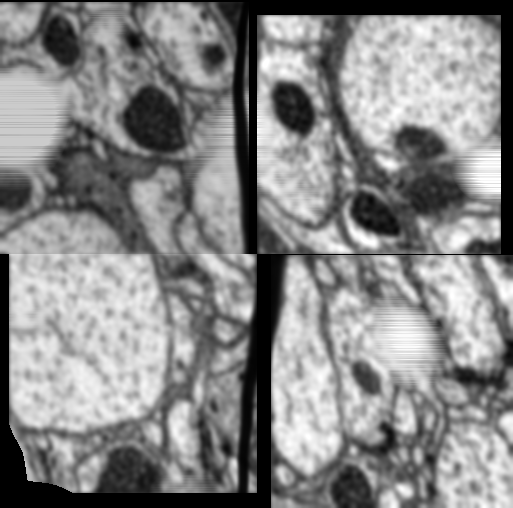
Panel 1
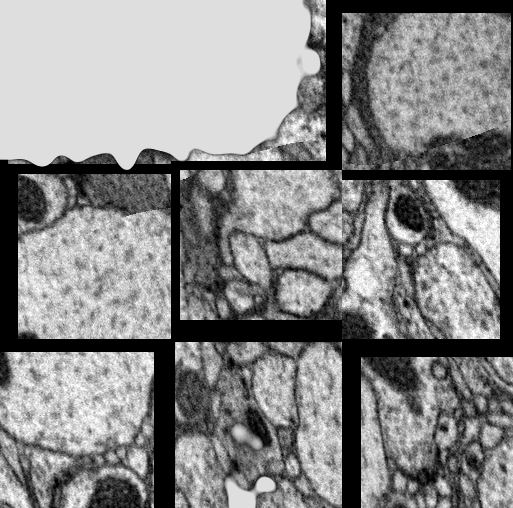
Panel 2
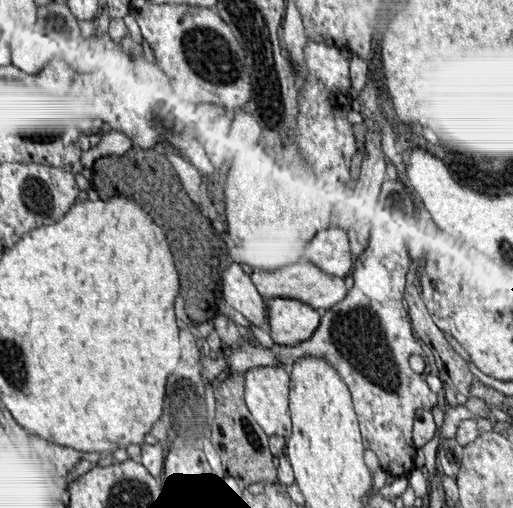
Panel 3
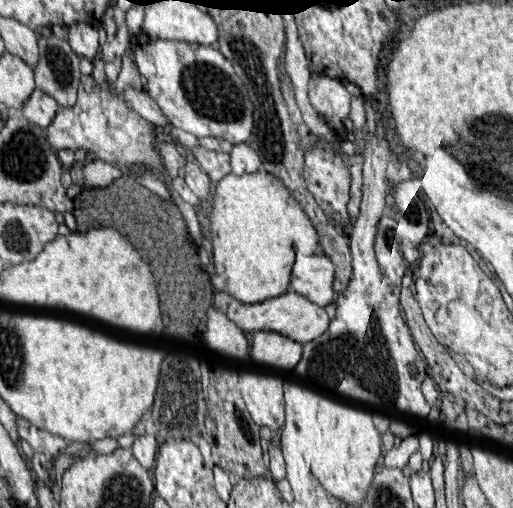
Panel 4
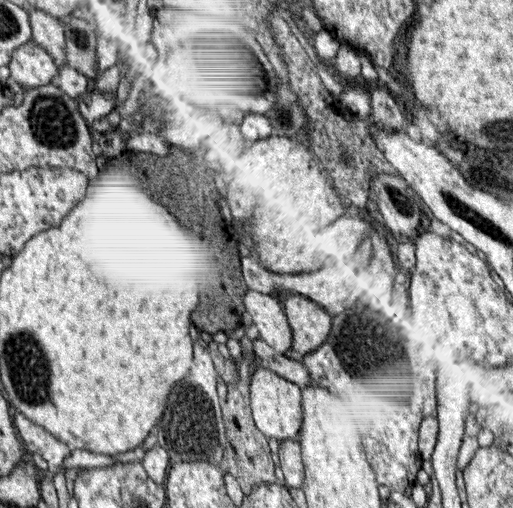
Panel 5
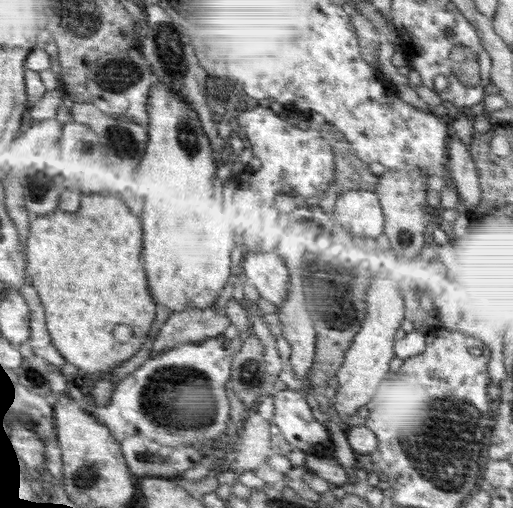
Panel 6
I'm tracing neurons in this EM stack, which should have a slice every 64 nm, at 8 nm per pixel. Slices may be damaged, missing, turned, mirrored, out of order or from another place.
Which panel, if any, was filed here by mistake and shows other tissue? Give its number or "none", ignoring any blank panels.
6

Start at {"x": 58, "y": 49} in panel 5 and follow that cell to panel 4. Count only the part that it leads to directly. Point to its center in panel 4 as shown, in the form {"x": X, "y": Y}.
{"x": 19, "y": 39}

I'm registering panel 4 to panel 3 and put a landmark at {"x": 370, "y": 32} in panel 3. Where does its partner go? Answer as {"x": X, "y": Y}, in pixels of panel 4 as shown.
{"x": 368, "y": 60}

